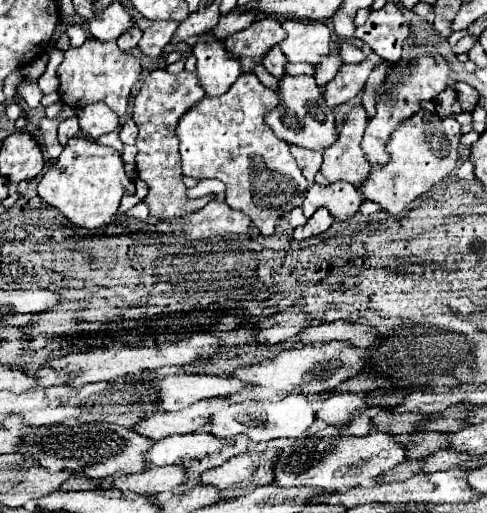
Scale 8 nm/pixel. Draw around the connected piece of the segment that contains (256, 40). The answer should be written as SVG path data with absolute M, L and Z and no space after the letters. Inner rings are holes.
M264 16L254 20L246 30L240 30L234 36L226 38L226 48L240 56L242 72L250 72L254 64L262 60L268 48L272 48L284 38L286 30L280 26L280 22L276 18Z

